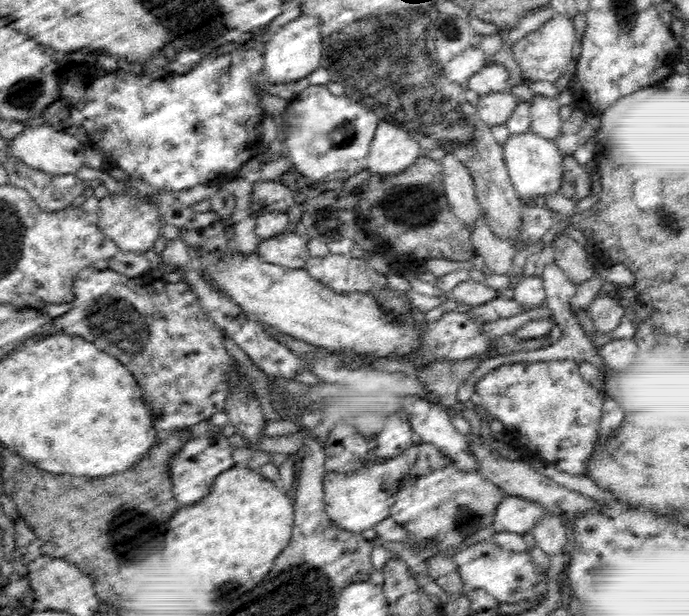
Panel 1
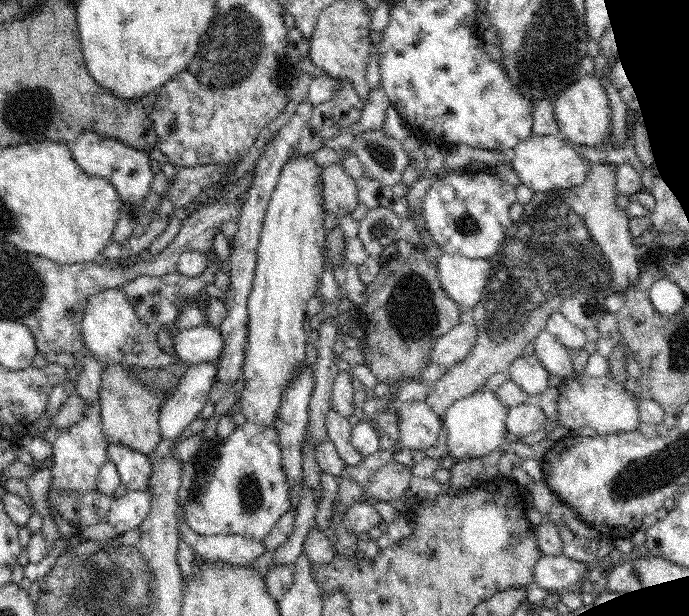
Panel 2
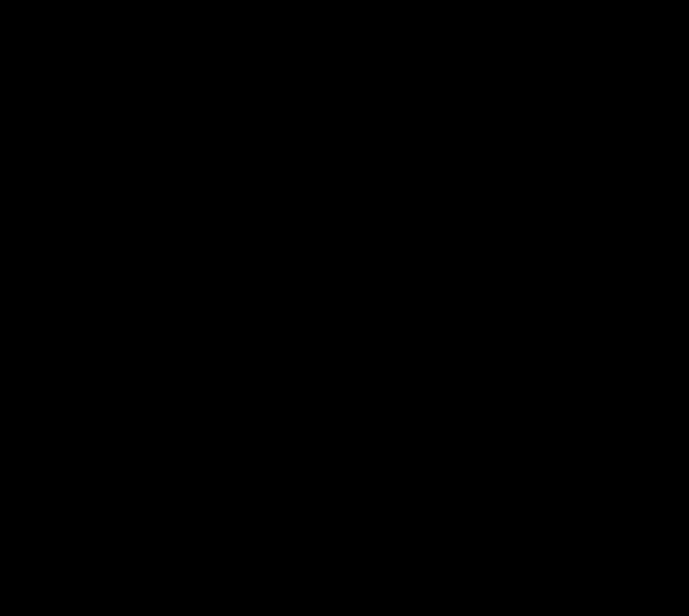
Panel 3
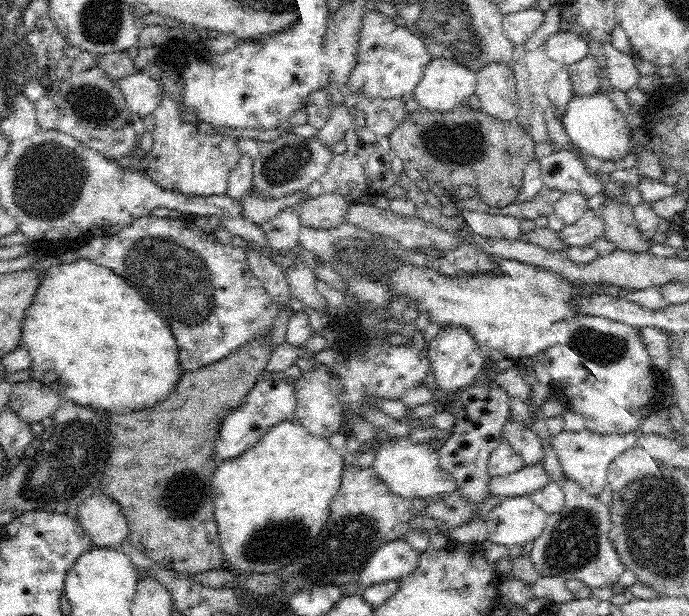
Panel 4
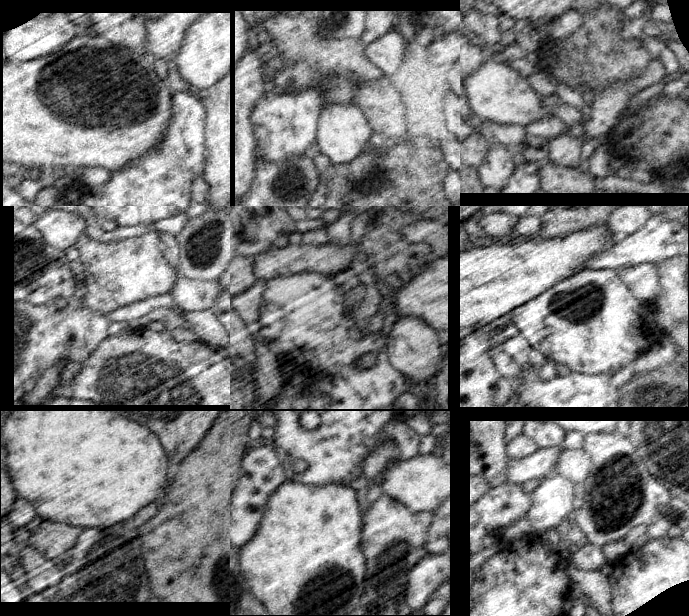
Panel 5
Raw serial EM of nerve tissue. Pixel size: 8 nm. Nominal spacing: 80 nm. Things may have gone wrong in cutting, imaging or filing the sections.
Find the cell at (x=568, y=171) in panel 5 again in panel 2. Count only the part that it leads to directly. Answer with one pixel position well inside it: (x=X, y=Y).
(x=391, y=482)

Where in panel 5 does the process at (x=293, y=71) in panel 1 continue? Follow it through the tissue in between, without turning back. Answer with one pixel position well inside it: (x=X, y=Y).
(x=213, y=44)

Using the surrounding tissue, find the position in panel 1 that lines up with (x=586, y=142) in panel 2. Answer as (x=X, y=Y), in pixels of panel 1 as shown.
(x=288, y=1)

